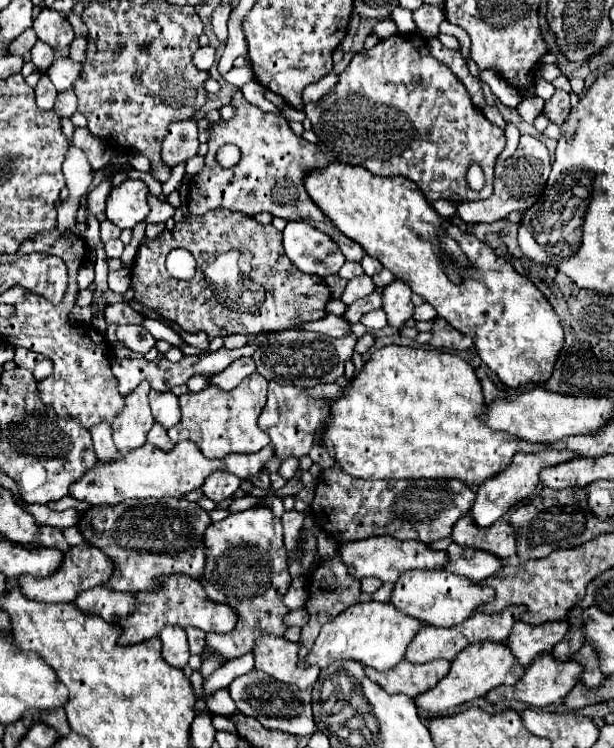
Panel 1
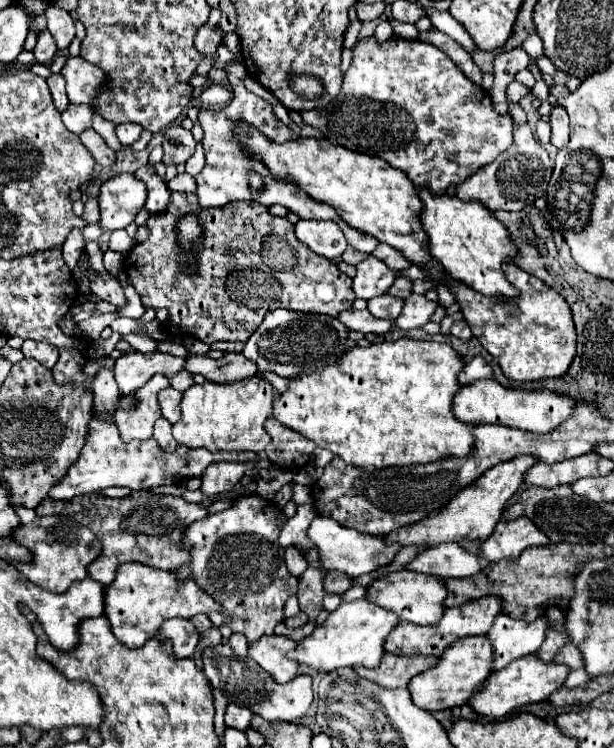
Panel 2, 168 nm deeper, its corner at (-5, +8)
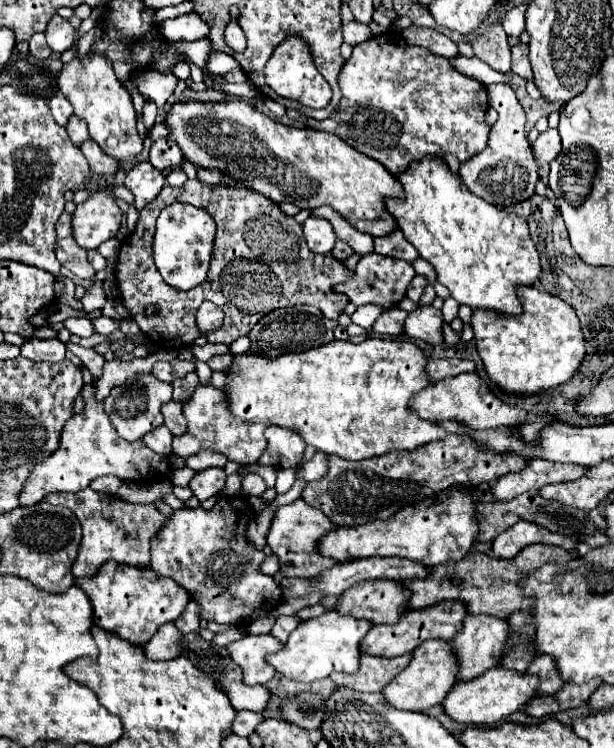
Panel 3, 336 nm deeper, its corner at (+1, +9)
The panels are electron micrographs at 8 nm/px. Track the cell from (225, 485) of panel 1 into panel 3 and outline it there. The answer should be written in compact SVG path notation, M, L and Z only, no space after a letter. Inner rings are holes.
M204 468L192 476L188 488L202 502L218 494L224 488L224 482L226 482L226 474L222 468Z

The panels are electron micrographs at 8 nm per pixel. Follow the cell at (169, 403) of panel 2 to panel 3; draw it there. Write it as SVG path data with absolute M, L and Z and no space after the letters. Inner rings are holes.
M170 400L168 404L164 404L162 414L164 414L164 424L172 432L172 436L182 436L186 432L186 420L182 416L182 404L180 402Z

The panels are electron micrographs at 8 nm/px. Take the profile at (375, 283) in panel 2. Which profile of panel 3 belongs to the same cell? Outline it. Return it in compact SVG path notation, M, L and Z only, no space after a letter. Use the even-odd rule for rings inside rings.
M372 252L372 254L362 256L360 264L354 270L354 278L348 280L346 284L342 284L340 292L344 292L350 298L350 302L356 306L376 304L376 306L382 306L384 310L392 310L402 298L406 298L406 288L414 276L416 276L416 272L410 262L380 256L380 254Z

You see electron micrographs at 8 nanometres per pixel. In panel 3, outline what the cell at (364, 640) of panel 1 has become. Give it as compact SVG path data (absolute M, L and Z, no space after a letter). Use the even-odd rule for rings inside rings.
M324 612L318 618L300 622L298 628L290 634L284 648L276 654L268 654L266 662L276 668L288 680L310 684L314 680L328 678L332 672L354 674L358 668L358 642L364 638L364 632L372 628L366 620L356 620L352 616L340 616L340 612Z

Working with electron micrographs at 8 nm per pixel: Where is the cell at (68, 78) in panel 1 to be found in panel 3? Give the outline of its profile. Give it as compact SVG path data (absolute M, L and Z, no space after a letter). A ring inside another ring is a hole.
M88 52L82 58L74 58L64 64L58 78L60 92L74 106L74 114L88 124L90 138L114 160L130 162L142 154L142 138L136 132L136 110L128 90L114 74L112 62L96 52Z

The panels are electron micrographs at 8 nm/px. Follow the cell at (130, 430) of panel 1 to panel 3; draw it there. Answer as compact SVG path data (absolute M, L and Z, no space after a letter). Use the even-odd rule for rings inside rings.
M136 374L128 378L120 388L114 388L110 396L104 400L104 410L108 412L116 432L124 436L124 440L138 440L146 432L158 428L164 422L164 416L160 412L162 404L172 400L172 386L156 380L152 374Z

